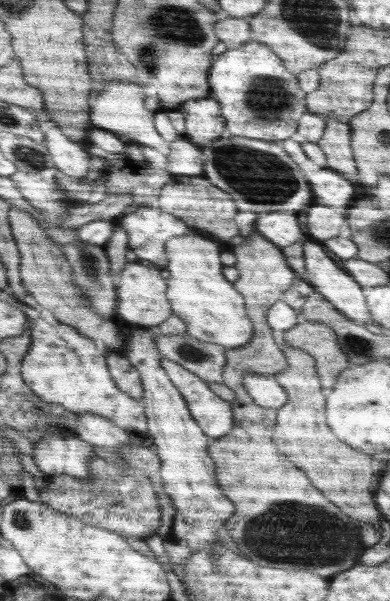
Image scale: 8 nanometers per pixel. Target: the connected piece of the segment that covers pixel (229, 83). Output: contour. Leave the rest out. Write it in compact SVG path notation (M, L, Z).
M250 39L238 47L228 48L224 53L215 56L209 75L212 95L220 103L222 117L226 119L228 133L232 135L264 139L264 141L284 141L294 135L300 115L306 113L304 95L307 93L300 89L297 75L286 69L282 59L270 47L256 40Z

